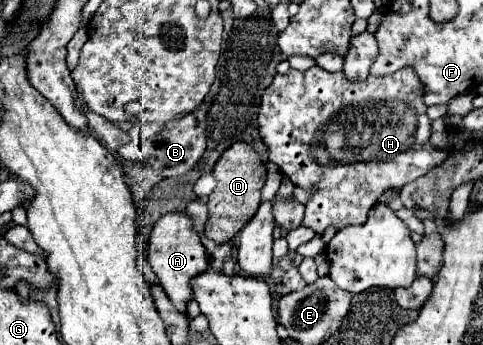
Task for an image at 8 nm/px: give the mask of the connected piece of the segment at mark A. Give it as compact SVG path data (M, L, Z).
M179 212L165 214L163 218L157 220L149 238L147 260L153 272L157 274L159 284L167 292L167 298L171 300L171 304L175 304L179 312L187 314L187 302L191 300L191 278L195 278L195 274L199 276L209 268L209 256L185 214L179 214Z

